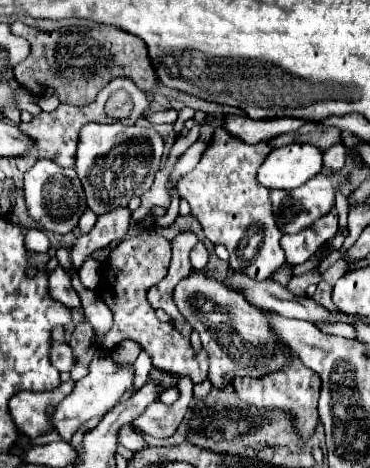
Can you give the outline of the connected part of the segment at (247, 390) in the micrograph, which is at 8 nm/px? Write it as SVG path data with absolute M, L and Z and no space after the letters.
M290 357L288 367L284 367L282 371L276 371L272 375L258 377L258 379L236 377L232 385L242 401L248 401L256 407L278 407L278 409L290 411L296 417L298 435L302 435L304 439L308 439L314 433L316 423L318 423L316 405L318 405L318 397L320 397L320 377L318 377L318 373L304 367L296 357Z

